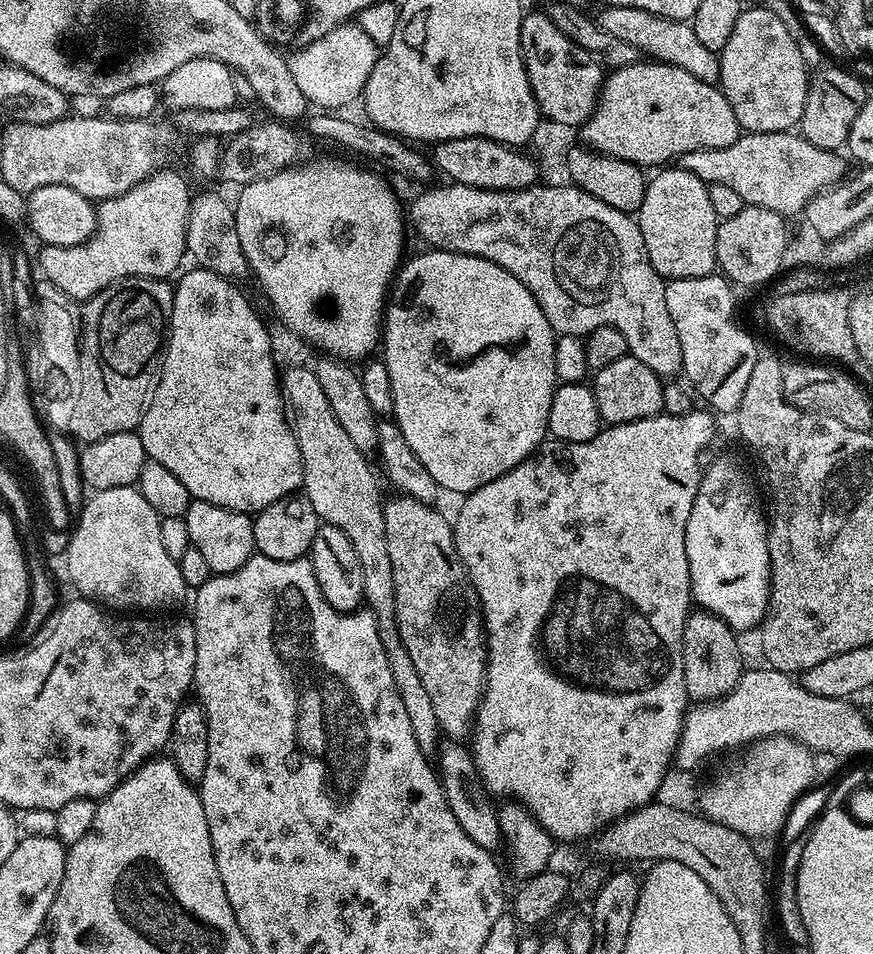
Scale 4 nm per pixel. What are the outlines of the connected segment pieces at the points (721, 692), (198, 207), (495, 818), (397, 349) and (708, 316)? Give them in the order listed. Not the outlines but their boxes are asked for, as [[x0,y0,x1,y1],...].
[[682,610,746,704],[186,192,249,282],[439,738,502,850],[382,250,558,494],[664,274,758,413]]

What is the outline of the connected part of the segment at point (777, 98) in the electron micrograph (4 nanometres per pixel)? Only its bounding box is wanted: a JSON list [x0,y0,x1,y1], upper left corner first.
[719,7,810,132]

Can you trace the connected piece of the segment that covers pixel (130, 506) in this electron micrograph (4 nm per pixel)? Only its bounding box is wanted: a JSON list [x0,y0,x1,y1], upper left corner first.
[68,487,190,610]

